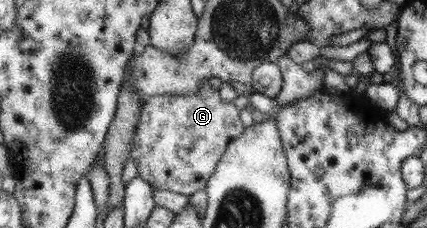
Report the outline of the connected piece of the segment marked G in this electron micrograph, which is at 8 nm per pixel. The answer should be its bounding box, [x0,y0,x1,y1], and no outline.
[128,79,244,197]

